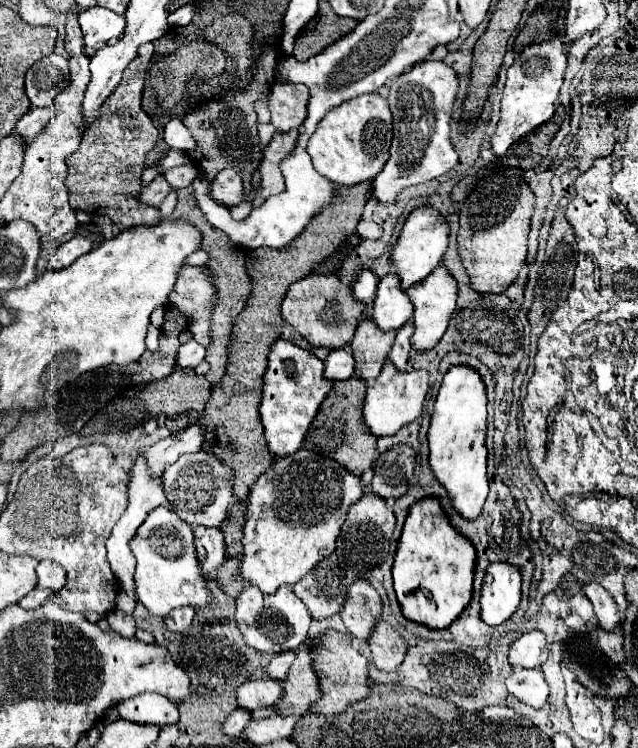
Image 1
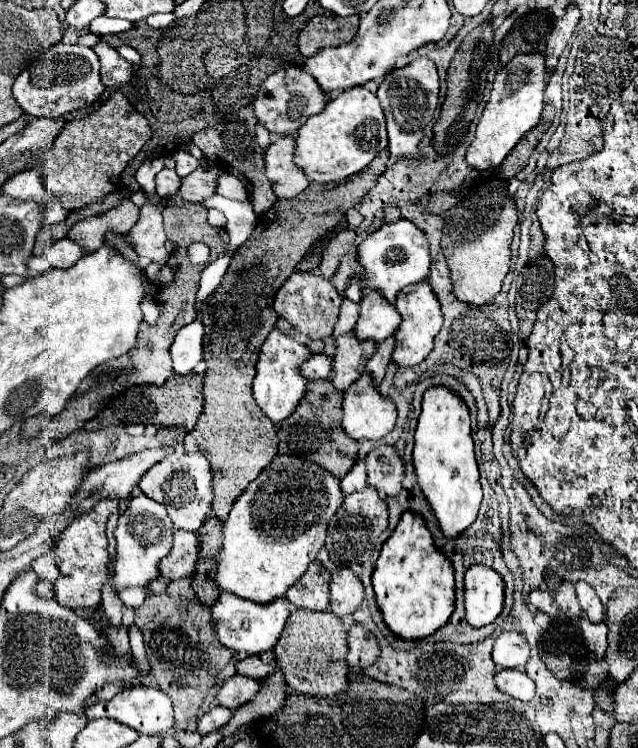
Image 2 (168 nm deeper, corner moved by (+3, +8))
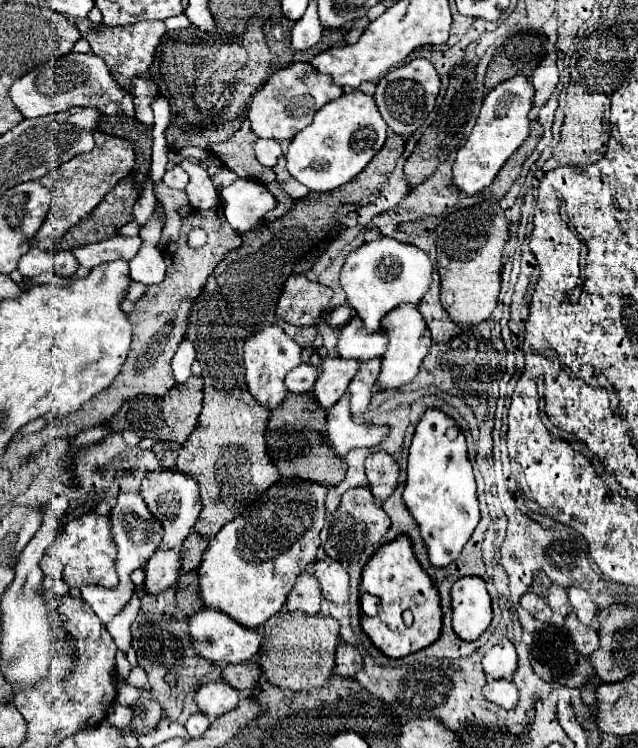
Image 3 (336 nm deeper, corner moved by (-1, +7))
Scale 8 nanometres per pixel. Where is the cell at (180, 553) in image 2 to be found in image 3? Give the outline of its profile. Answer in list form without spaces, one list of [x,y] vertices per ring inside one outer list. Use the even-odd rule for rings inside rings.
[[[157,549],[145,565],[145,581],[141,589],[149,595],[161,593],[175,585],[179,579],[179,551],[177,549]]]

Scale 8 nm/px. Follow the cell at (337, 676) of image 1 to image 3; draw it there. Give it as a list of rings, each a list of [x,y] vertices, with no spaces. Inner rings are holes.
[[[279,611],[263,627],[263,645],[255,655],[261,675],[279,689],[307,691],[327,685],[335,667],[335,647],[339,643],[339,621],[323,615]]]

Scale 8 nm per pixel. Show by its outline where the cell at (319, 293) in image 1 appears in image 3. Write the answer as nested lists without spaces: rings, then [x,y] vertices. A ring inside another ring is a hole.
[[[291,275],[285,281],[285,289],[277,301],[277,315],[291,325],[315,325],[317,319],[327,311],[327,303],[333,291],[321,283],[309,281],[305,275]]]

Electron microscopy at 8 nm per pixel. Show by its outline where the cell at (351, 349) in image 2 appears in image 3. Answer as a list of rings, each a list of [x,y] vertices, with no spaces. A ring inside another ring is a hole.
[[[325,357],[319,367],[319,377],[313,385],[313,399],[321,409],[335,405],[347,391],[349,381],[357,373],[357,361],[345,361],[339,357]]]

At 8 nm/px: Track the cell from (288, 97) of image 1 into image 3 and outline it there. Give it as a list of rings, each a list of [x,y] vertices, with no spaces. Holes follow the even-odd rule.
[[[291,63],[285,69],[275,71],[269,81],[253,95],[249,105],[249,121],[251,129],[257,137],[263,139],[293,139],[297,131],[307,127],[315,113],[327,105],[329,101],[343,95],[343,89],[331,81],[331,77],[319,73],[311,67],[311,63]]]

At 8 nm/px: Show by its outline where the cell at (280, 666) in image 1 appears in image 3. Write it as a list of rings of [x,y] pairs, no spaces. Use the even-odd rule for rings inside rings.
[[[237,663],[227,665],[221,671],[221,679],[237,691],[251,689],[259,681],[259,665],[257,663]]]

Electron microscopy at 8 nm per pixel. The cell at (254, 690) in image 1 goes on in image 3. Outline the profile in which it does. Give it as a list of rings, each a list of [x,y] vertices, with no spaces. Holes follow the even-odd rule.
[[[215,681],[215,683],[203,683],[195,691],[195,703],[199,713],[207,715],[209,719],[215,719],[239,703],[237,691],[231,689],[225,681]]]

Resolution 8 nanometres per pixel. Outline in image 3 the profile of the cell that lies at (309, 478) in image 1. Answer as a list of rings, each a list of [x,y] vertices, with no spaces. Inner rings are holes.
[[[281,477],[271,489],[267,489],[243,515],[227,523],[213,541],[201,559],[197,569],[199,575],[199,597],[207,609],[227,613],[233,621],[247,629],[263,625],[271,615],[279,613],[287,601],[289,591],[295,585],[295,579],[305,569],[305,565],[315,561],[315,553],[321,547],[319,533],[325,525],[325,495],[327,487],[303,481]]]

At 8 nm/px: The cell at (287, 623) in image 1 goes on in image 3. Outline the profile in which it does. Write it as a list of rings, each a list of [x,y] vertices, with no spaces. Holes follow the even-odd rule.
[[[201,609],[195,615],[189,617],[189,641],[197,653],[197,657],[203,657],[211,663],[243,663],[249,661],[261,647],[261,637],[263,633],[259,633],[257,629],[245,629],[239,623],[231,621],[231,617],[227,617],[225,613],[217,613],[213,609]]]

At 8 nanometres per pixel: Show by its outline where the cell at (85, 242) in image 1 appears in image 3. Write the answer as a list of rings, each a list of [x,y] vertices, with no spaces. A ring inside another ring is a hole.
[[[59,251],[55,255],[55,269],[53,269],[55,275],[59,275],[59,277],[75,277],[77,269],[79,269],[79,263],[69,251]]]

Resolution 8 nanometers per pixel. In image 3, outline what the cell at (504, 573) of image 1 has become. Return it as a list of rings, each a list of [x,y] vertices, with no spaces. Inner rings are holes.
[[[463,577],[451,587],[451,625],[463,641],[475,641],[491,623],[491,599],[485,581]]]

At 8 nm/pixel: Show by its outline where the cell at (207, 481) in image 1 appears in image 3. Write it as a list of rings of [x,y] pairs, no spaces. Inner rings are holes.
[[[159,469],[159,471],[149,473],[143,479],[139,493],[143,495],[143,501],[147,503],[147,509],[151,511],[151,515],[163,525],[161,549],[179,549],[185,537],[193,531],[193,525],[197,523],[199,511],[201,511],[201,501],[199,501],[199,491],[197,491],[195,481],[187,475]]]

